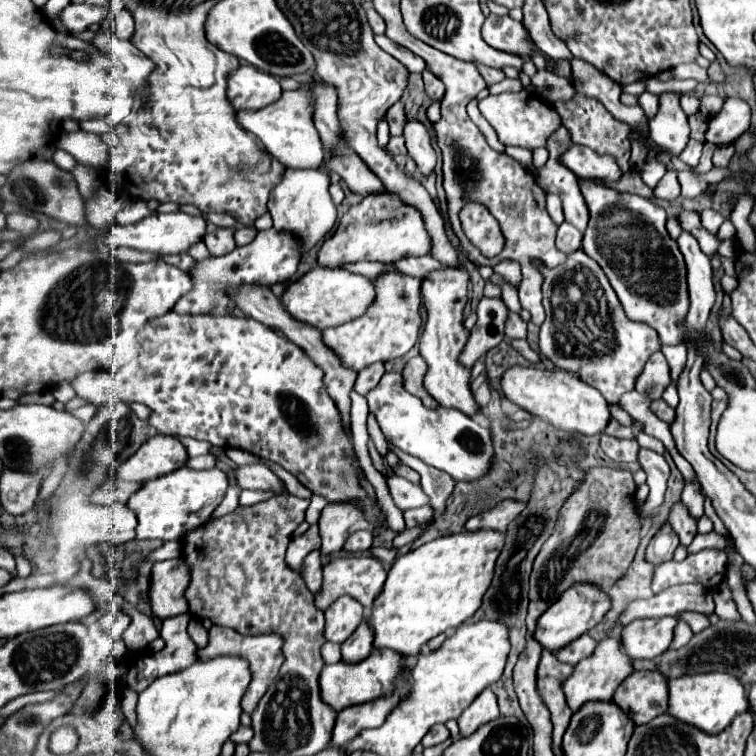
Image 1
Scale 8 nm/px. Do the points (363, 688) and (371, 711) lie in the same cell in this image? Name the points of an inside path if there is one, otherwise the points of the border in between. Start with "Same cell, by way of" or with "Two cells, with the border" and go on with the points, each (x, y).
Two cells, with the border (337, 713), (341, 712), (344, 708), (355, 706), (356, 704), (363, 704), (370, 700), (389, 696), (396, 690)

